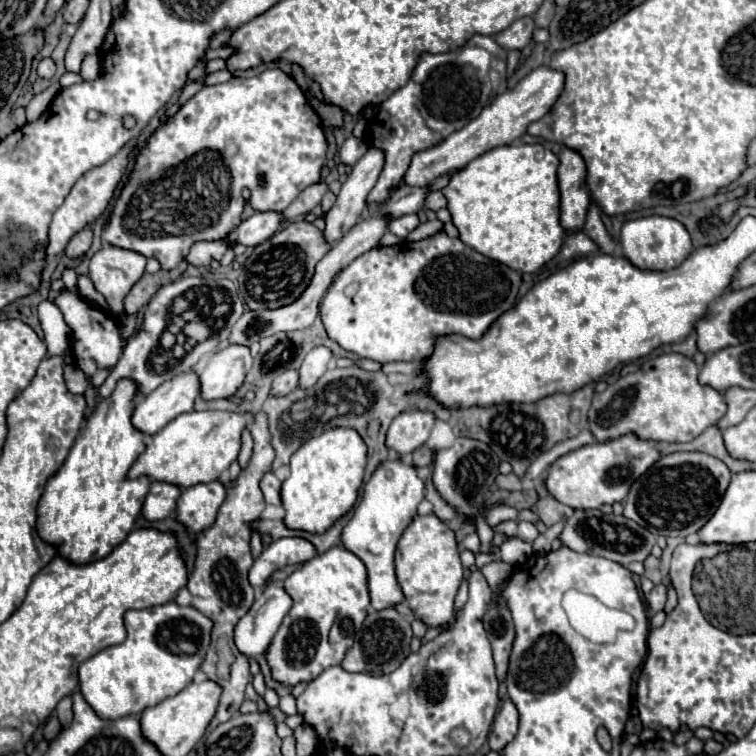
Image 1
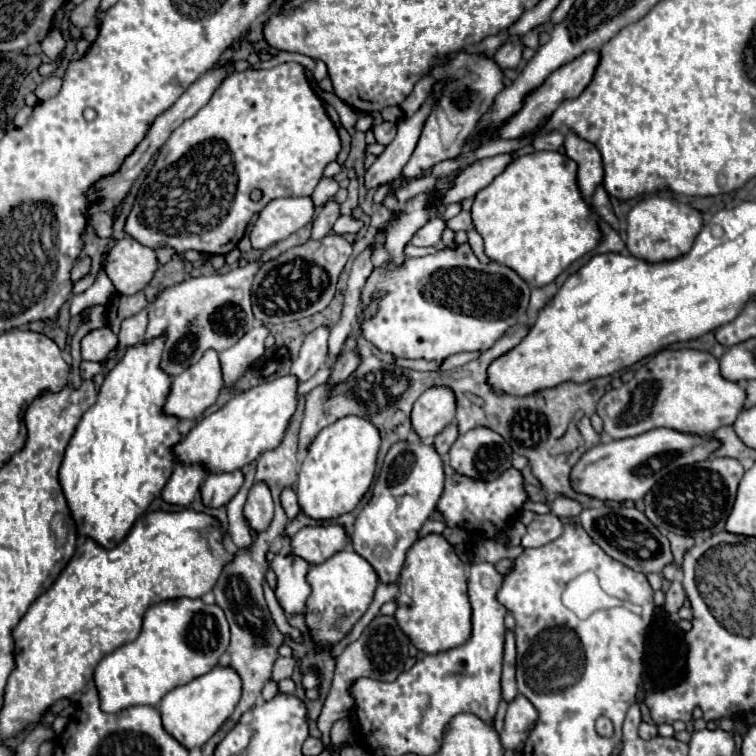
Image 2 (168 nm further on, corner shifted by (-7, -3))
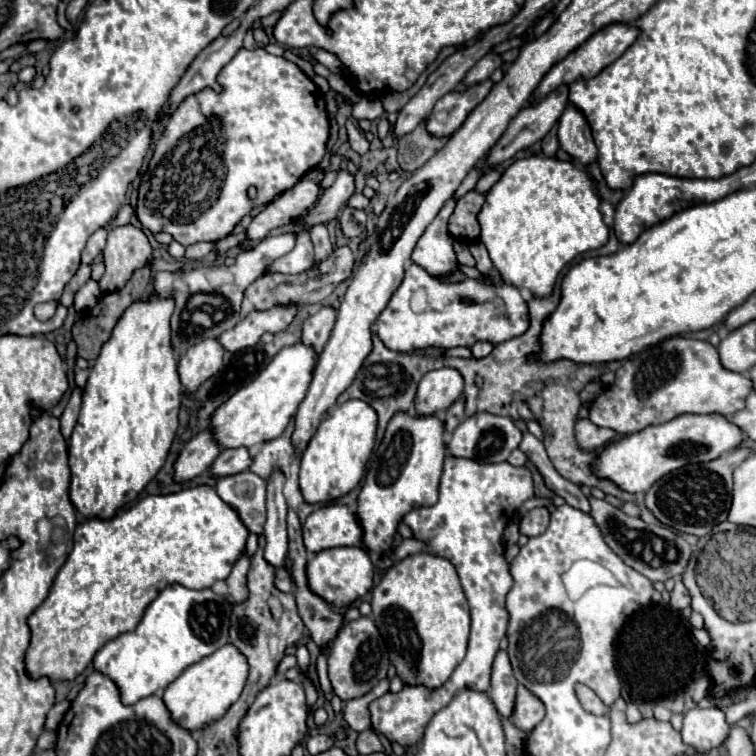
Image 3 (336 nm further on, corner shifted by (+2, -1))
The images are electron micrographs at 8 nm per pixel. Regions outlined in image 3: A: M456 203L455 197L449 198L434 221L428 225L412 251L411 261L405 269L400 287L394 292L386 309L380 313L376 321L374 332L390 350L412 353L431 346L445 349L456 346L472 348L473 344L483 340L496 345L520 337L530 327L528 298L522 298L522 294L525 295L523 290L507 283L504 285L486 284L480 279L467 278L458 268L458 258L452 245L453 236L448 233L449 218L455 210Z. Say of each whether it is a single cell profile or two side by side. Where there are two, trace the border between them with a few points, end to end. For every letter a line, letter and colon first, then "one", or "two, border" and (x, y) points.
A: two, border (410, 262), (418, 265), (430, 276), (437, 277), (445, 282), (454, 283), (467, 278)

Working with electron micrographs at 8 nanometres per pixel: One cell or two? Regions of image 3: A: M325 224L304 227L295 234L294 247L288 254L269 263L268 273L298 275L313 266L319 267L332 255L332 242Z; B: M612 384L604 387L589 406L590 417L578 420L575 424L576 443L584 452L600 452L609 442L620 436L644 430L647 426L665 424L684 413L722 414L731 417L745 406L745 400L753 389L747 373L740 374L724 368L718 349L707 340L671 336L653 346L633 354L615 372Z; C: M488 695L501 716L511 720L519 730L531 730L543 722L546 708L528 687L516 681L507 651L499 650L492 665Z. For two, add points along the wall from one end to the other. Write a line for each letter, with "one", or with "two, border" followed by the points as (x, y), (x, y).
A: two, border (309, 228), (309, 236), (314, 248), (312, 261), (314, 265)
B: two, border (588, 419), (602, 427), (611, 428), (618, 436)
C: two, border (519, 684), (516, 687), (511, 719)

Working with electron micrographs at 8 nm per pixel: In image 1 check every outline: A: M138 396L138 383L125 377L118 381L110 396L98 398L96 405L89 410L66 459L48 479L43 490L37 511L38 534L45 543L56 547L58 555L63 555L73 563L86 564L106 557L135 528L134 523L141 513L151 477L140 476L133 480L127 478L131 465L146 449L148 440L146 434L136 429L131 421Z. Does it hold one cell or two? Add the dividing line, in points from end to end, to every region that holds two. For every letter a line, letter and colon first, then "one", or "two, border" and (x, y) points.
A: one

